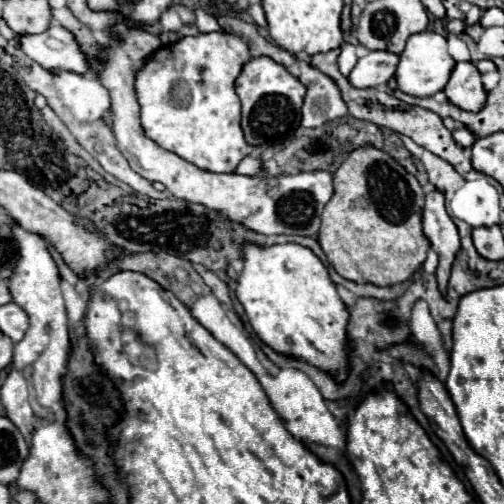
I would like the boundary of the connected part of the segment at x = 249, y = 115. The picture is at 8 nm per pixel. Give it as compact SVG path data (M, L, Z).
M268 56L250 58L236 78L236 94L242 102L242 130L252 146L266 146L288 138L300 126L300 108L306 88L288 70Z

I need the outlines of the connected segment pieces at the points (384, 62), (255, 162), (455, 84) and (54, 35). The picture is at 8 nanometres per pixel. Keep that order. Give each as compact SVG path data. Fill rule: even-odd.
M368 52L358 60L354 70L348 74L348 82L354 88L372 88L380 84L380 74L384 74L384 84L392 78L398 60L392 52Z
M246 156L246 160L242 160L242 164L238 164L236 174L244 174L244 176L262 176L264 168L262 168L262 160L254 158L254 156Z
M456 62L456 68L444 86L444 94L452 104L468 112L476 112L486 102L486 90L482 86L480 72L472 62Z
M60 24L50 26L38 36L20 36L20 42L24 54L50 72L86 74L90 68L74 34Z

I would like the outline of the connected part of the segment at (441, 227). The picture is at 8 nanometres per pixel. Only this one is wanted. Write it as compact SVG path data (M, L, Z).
M438 190L426 194L426 204L422 210L422 230L430 242L430 248L438 254L436 282L440 294L444 296L450 276L450 266L460 248L460 236L452 218L446 214L444 194Z

